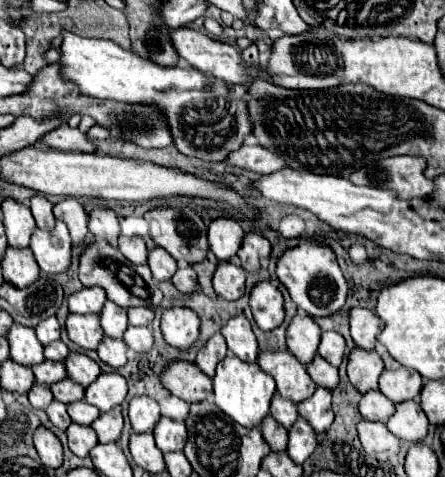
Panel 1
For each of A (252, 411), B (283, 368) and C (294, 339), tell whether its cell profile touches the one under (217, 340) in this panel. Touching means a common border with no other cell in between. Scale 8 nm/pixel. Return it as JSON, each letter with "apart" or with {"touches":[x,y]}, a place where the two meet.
{"A":{"touches":[218,363]},"B":"apart","C":"apart"}

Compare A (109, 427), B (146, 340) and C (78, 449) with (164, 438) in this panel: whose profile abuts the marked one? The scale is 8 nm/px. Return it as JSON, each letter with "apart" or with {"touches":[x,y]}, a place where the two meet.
{"A":"apart","B":"apart","C":"apart"}

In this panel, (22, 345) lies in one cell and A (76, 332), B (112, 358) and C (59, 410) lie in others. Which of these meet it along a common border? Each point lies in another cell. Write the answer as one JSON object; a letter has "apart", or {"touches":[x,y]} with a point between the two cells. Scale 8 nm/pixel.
{"A":"apart","B":"apart","C":"apart"}

